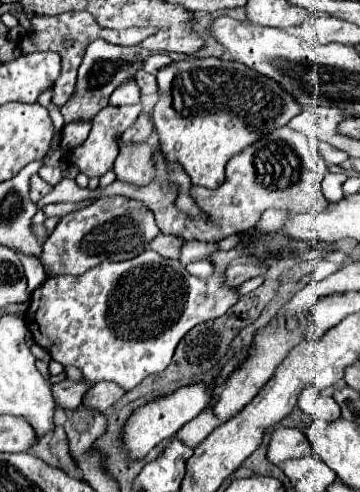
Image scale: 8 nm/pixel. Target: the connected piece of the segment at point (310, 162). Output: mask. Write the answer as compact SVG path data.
M280 128L276 132L270 132L264 136L264 140L258 140L252 144L252 148L246 148L240 156L234 156L226 164L226 180L220 188L208 190L208 188L194 188L192 196L196 204L210 214L210 222L198 222L188 220L182 212L174 206L174 190L168 186L166 180L154 180L144 188L132 188L130 184L120 184L114 180L104 190L86 190L78 188L74 180L64 178L50 194L46 194L36 206L42 208L52 202L80 202L86 198L100 198L100 196L128 196L134 200L144 202L148 210L154 212L156 224L162 234L174 234L182 236L184 240L200 240L200 242L216 242L224 236L236 234L238 230L246 230L256 224L260 214L268 208L276 208L286 212L286 220L302 214L302 212L324 212L328 206L328 200L322 194L322 180L328 174L328 164L322 160L320 154L310 152L306 148L306 140L298 134L294 134L290 128Z

